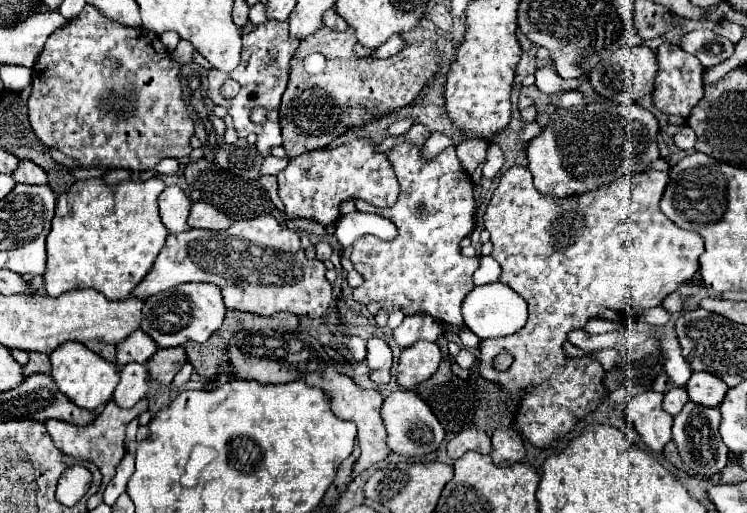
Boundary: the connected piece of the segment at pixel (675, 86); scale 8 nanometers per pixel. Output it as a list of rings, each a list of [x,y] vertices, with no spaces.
[[[662,44],[656,56],[658,56],[658,76],[654,80],[654,92],[652,92],[654,106],[666,116],[674,114],[674,116],[688,118],[694,104],[698,104],[698,100],[702,100],[704,96],[704,82],[702,82],[704,66],[698,62],[698,58],[686,54],[676,44]]]

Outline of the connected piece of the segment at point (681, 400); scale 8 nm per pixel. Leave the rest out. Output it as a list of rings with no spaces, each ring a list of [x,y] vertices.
[[[672,388],[666,392],[664,396],[664,410],[670,416],[676,416],[678,410],[682,410],[682,406],[688,402],[688,394],[684,388]]]

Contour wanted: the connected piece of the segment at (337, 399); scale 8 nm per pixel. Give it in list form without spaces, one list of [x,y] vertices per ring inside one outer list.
[[[238,330],[236,336],[228,340],[228,362],[234,368],[236,378],[256,380],[260,384],[286,384],[294,380],[304,380],[308,386],[322,388],[332,398],[332,410],[338,418],[350,420],[358,426],[358,446],[360,458],[354,466],[356,478],[362,470],[374,466],[376,462],[388,458],[392,452],[386,446],[386,428],[382,424],[380,408],[382,394],[378,390],[364,390],[346,374],[336,370],[334,358],[328,350],[308,332],[282,332],[282,330]]]

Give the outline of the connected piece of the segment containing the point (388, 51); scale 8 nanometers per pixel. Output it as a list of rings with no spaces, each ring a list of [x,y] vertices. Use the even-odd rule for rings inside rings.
[[[390,36],[390,40],[386,40],[386,44],[378,50],[374,50],[374,58],[390,58],[394,54],[398,54],[404,48],[404,38],[402,36]]]

